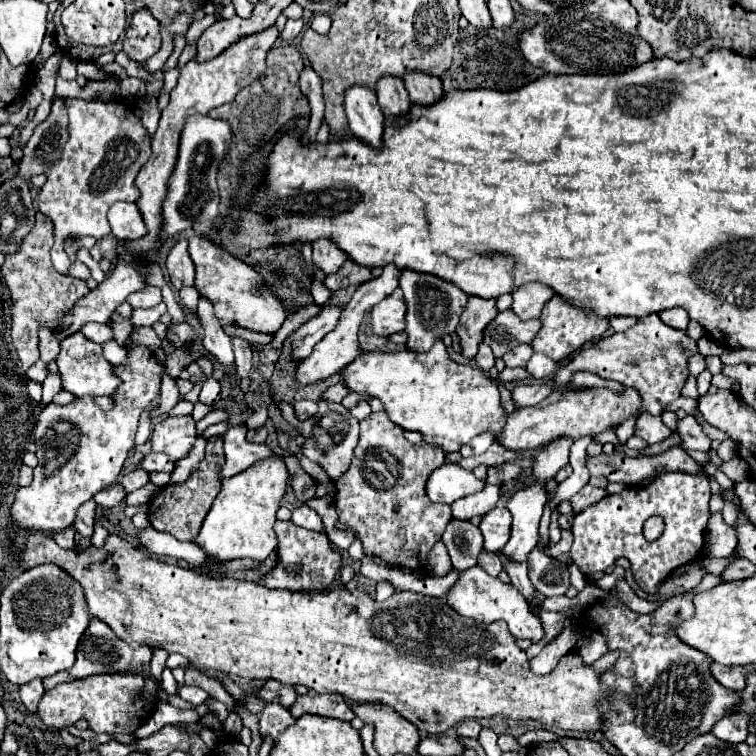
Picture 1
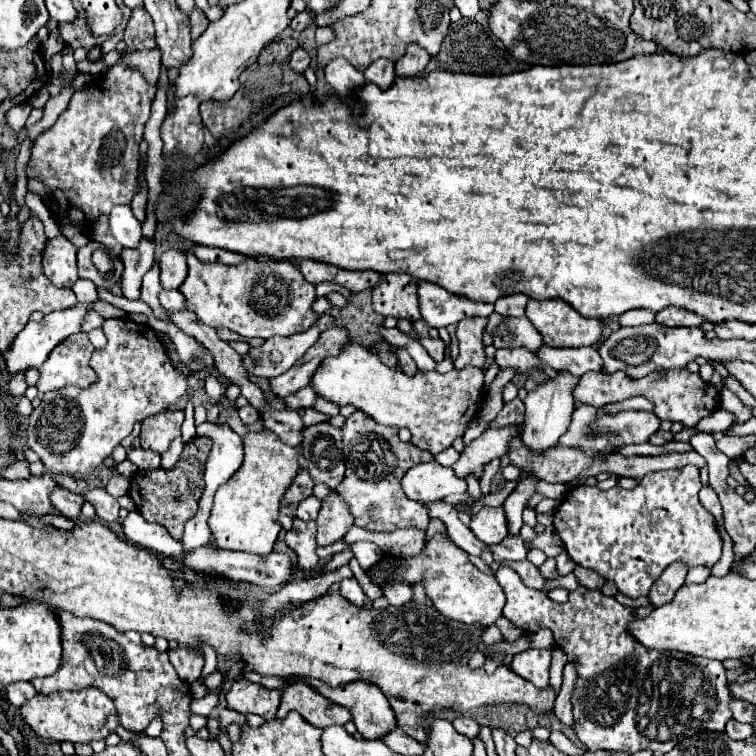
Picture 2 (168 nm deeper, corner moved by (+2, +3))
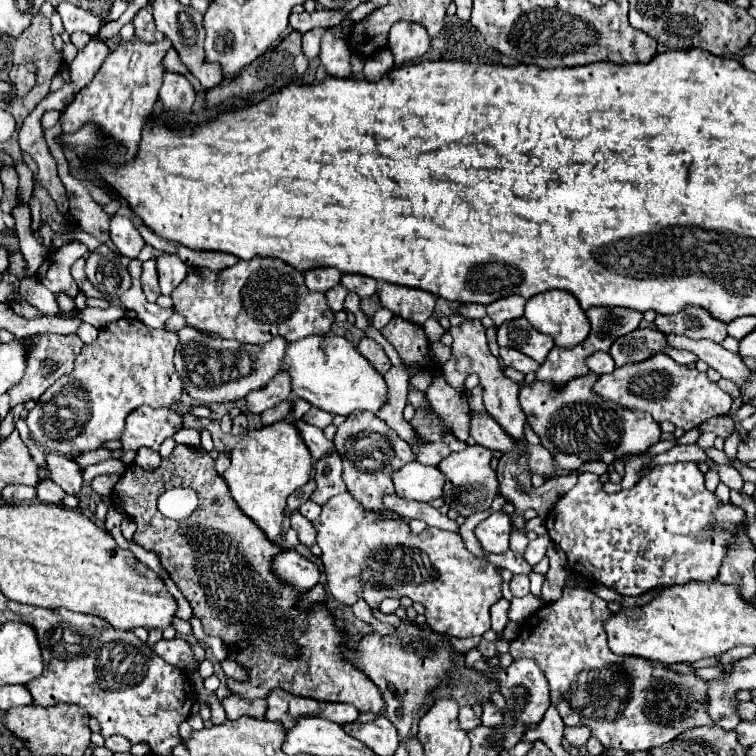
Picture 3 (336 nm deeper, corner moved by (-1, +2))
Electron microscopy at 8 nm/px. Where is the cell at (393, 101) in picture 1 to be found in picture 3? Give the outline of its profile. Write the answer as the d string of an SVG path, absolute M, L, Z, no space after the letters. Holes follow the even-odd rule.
M384 48L384 50L380 50L378 54L374 54L374 56L370 56L370 58L366 60L364 78L370 80L370 82L378 82L378 80L382 80L392 68L394 68L394 54L392 54L388 48Z

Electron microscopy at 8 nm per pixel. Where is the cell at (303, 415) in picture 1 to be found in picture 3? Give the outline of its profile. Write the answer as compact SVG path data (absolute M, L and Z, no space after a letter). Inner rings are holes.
M312 408L310 412L306 412L306 414L302 416L302 420L304 420L304 422L308 422L308 424L312 424L312 426L320 428L320 430L324 430L328 424L332 424L332 418L334 418L334 416L326 414L326 412L318 410L318 408Z

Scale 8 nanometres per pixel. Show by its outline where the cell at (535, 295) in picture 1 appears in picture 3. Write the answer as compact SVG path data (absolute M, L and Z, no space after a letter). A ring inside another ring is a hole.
M508 296L508 298L500 298L492 304L486 306L488 316L494 320L496 326L500 326L506 320L514 320L520 318L524 314L524 298L522 296Z

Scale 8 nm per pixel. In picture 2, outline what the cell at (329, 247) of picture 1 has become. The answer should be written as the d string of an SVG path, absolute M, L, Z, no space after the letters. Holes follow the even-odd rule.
M301 261L299 263L299 271L303 273L303 277L317 285L317 283L323 283L323 281L333 281L335 275L337 275L337 267L331 267L331 265L325 265L325 263L315 263L315 261Z

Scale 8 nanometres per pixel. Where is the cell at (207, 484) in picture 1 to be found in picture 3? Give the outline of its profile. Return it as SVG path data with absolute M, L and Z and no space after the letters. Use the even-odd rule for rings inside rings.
M178 444L168 458L162 458L162 464L156 470L144 472L136 464L130 464L114 486L112 504L124 510L130 518L134 518L138 526L134 540L140 546L154 550L162 558L162 564L170 572L172 580L186 596L186 600L192 604L194 616L200 618L204 634L222 638L226 646L242 648L242 654L236 656L236 662L250 672L250 680L236 682L228 678L228 688L234 694L252 700L268 696L274 688L282 688L286 692L322 702L348 702L356 706L360 714L364 712L380 714L384 710L384 700L382 694L378 692L378 686L362 670L358 670L356 666L352 666L348 660L342 658L342 646L346 644L346 636L334 624L330 612L324 606L316 606L308 614L298 612L296 610L298 594L292 588L286 588L270 574L272 558L278 552L282 552L282 548L270 542L266 534L254 522L250 522L250 518L238 508L238 504L232 500L228 492L224 478L214 468L214 458L210 456L210 452ZM176 486L192 488L198 494L198 508L192 512L188 520L170 520L162 516L160 510L156 508L158 496L168 488Z

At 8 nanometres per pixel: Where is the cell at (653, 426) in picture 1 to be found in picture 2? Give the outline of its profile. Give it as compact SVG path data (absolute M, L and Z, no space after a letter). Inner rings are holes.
M577 405L571 417L573 417L571 425L565 431L565 435L561 435L559 445L579 449L589 457L595 457L599 453L611 453L629 443L647 443L661 423L659 419L655 419L655 413L651 411L619 411L619 413L597 415L597 411L589 405Z

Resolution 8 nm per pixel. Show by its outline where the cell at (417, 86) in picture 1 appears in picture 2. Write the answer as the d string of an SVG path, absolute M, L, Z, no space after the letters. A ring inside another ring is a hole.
M411 43L405 51L405 55L395 63L395 75L397 77L415 77L425 71L425 65L429 61L429 53L423 51L417 43Z

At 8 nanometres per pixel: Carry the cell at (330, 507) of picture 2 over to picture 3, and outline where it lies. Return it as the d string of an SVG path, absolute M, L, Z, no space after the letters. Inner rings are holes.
M348 492L322 506L314 528L322 548L328 592L338 602L354 604L364 598L370 608L376 608L384 598L408 596L426 606L426 622L436 632L468 638L490 630L490 606L502 598L500 568L468 552L460 534L440 528L412 534L406 520L396 516L384 520L384 516L364 512Z

